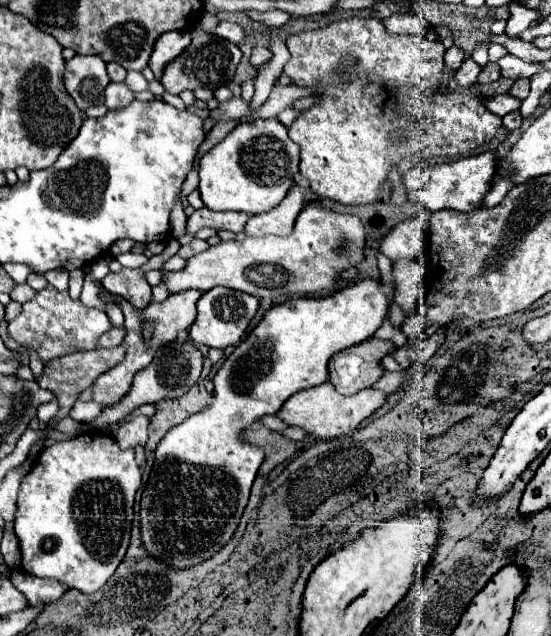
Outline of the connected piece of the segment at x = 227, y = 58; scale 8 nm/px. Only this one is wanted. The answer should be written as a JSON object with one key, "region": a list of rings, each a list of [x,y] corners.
{"region":[[[193,30],[193,42],[183,50],[181,56],[177,56],[173,62],[167,64],[161,84],[171,94],[179,94],[181,90],[195,90],[195,88],[215,90],[233,80],[239,60],[241,60],[241,50],[237,48],[237,44],[229,44],[227,40],[221,40],[215,34]]]}

